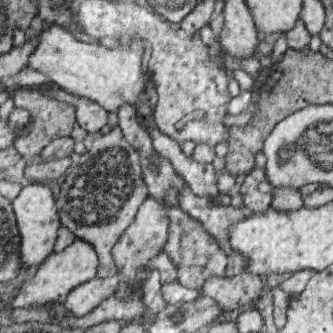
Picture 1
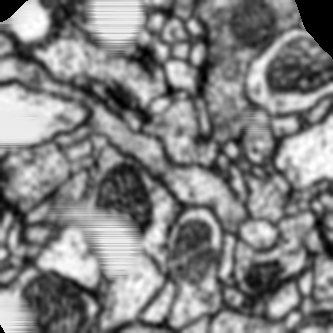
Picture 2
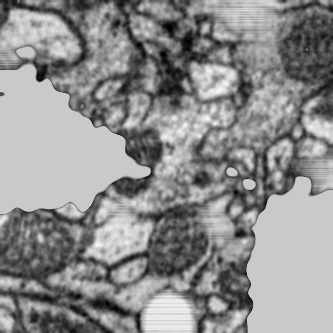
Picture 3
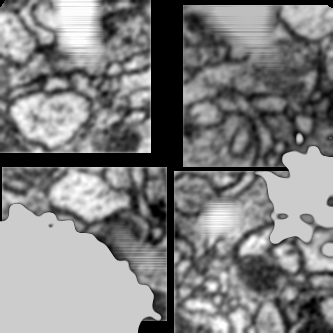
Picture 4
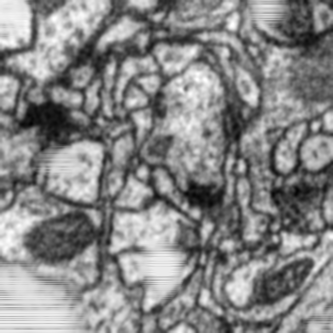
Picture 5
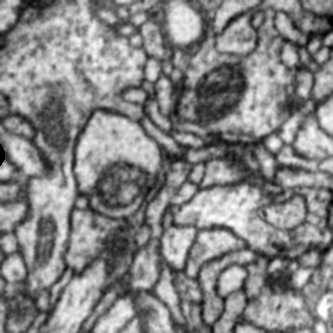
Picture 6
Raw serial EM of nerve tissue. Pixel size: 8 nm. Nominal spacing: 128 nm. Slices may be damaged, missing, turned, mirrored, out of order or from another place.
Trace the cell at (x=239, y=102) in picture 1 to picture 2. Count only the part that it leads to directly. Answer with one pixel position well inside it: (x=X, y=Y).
(x=159, y=106)

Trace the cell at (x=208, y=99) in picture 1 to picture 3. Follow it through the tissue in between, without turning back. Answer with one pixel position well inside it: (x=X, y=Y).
(x=142, y=27)

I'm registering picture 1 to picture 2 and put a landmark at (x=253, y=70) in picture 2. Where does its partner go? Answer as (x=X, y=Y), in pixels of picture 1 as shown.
(x=288, y=121)

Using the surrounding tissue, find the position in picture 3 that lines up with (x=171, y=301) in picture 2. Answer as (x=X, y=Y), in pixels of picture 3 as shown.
(x=134, y=277)

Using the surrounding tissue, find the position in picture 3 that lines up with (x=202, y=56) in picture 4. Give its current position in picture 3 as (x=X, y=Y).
(x=120, y=42)

